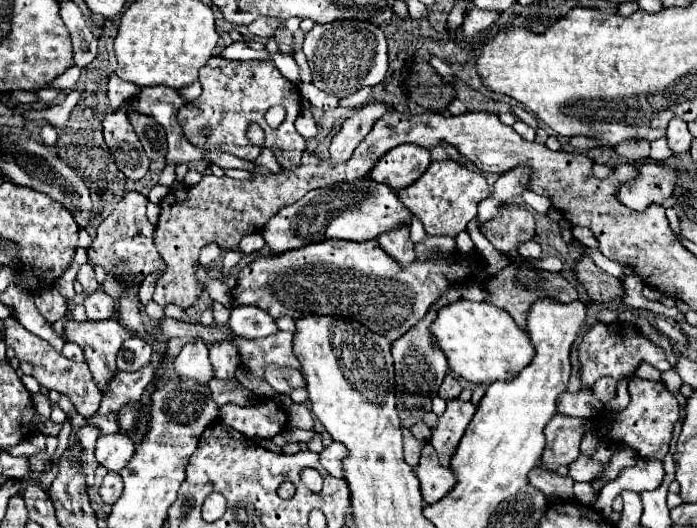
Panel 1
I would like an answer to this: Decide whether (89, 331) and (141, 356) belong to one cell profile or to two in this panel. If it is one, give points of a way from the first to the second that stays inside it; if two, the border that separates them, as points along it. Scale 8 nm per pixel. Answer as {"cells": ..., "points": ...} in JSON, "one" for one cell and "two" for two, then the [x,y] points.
{"cells":"two","points":[[118,370],[116,365],[117,354],[123,342],[131,338],[140,338],[140,341],[148,343],[156,356]]}

